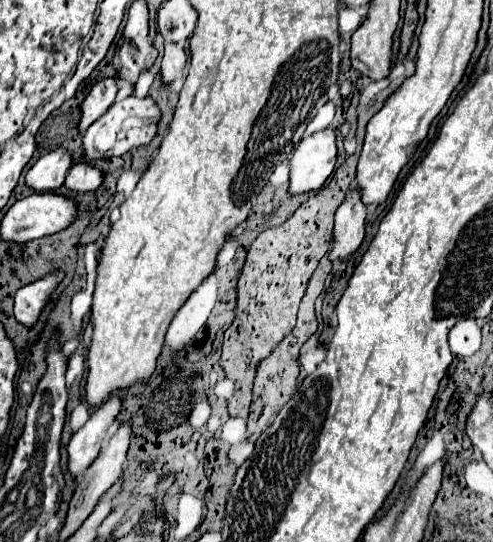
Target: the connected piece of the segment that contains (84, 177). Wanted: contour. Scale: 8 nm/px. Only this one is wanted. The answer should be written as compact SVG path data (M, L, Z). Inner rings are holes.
M85 162L73 166L67 174L67 180L65 180L65 188L73 194L83 194L83 192L89 192L89 190L95 190L99 188L103 182L103 176L101 176L101 170L95 168L95 166L89 166Z

